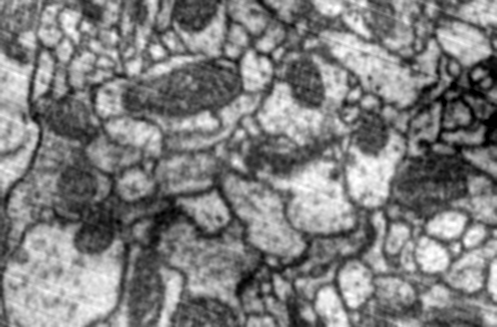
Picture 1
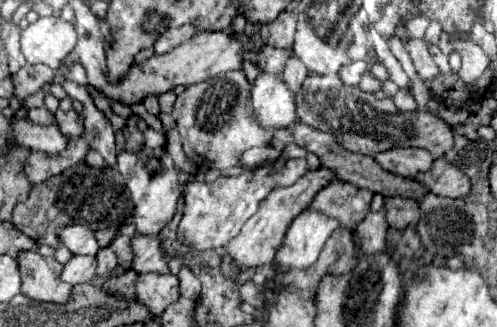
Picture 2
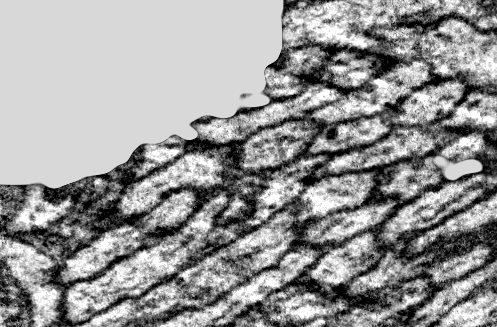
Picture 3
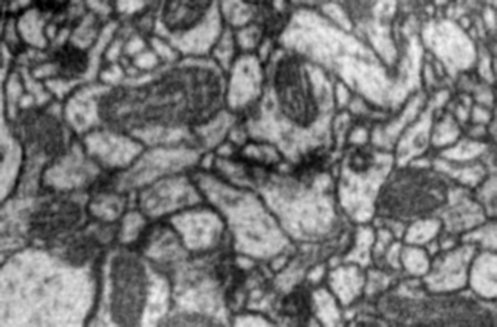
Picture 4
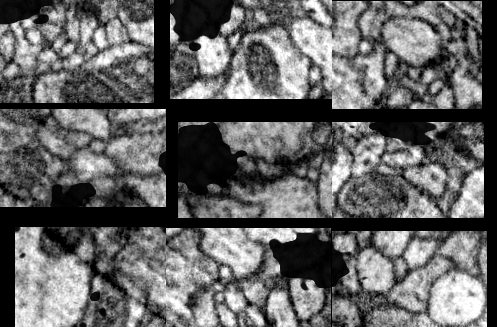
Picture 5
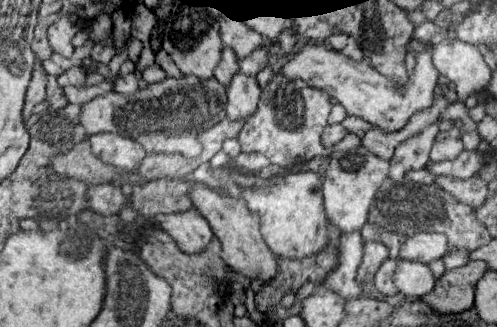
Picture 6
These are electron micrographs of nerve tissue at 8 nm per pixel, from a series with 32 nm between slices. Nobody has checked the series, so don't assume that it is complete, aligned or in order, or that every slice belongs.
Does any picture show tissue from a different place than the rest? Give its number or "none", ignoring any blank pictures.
3

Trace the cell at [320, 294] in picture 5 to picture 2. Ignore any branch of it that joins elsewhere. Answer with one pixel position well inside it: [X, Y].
[157, 291]

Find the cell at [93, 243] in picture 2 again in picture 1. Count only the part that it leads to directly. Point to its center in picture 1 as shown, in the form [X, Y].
[449, 226]

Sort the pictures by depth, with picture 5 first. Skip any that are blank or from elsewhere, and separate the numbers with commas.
5, 1, 6, 4, 2

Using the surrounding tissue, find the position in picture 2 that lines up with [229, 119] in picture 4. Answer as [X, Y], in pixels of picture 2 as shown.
[291, 127]

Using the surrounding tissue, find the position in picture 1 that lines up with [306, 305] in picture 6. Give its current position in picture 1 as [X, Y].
[338, 275]

